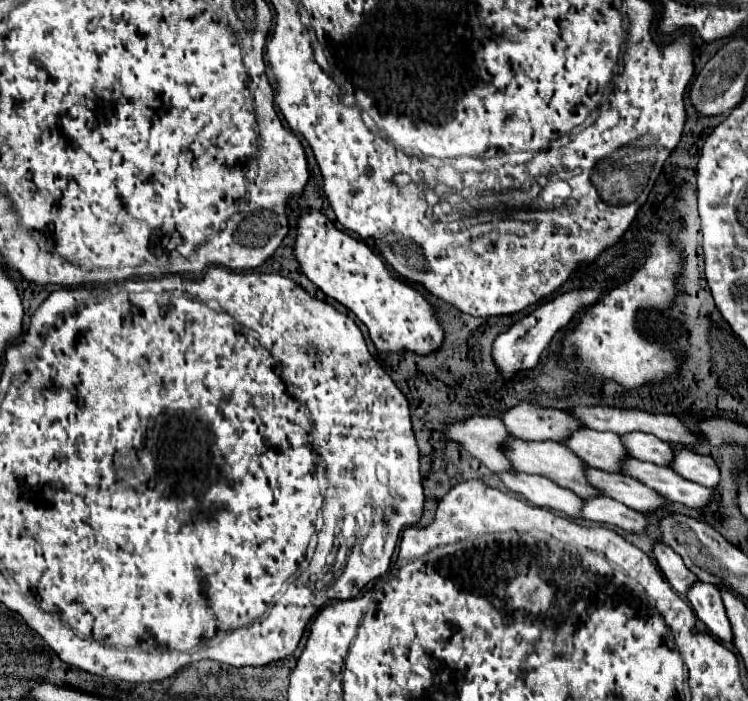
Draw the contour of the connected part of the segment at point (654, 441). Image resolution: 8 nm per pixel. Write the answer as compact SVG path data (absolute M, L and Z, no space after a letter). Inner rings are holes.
M630 432L622 436L624 446L628 452L644 462L652 462L658 466L672 466L674 460L674 450L668 442L662 442L654 434L644 434L644 432Z

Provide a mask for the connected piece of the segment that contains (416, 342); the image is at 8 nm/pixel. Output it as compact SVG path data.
M308 210L302 212L296 220L296 242L294 242L294 256L302 268L302 272L306 274L306 278L310 282L314 282L326 296L338 300L340 304L344 304L350 312L354 312L368 328L370 338L376 346L376 350L380 354L386 352L414 352L420 356L428 356L432 352L436 352L442 346L444 340L444 330L436 318L434 308L428 304L428 300L414 290L412 286L408 286L402 278L396 278L386 264L382 262L382 258L378 254L372 252L370 246L366 246L364 242L348 236L346 232L338 230L322 212L318 210Z

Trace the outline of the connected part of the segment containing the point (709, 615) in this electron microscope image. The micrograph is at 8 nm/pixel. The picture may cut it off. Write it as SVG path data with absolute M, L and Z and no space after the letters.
M696 582L686 594L690 606L694 608L696 616L706 624L706 628L722 642L732 642L732 626L726 616L720 590L712 584Z

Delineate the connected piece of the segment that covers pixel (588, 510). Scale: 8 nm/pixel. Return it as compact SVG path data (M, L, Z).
M606 496L584 500L582 514L586 520L598 522L598 524L608 524L608 526L618 526L630 534L644 534L648 528L648 520L644 514L640 514L612 498L606 498Z

